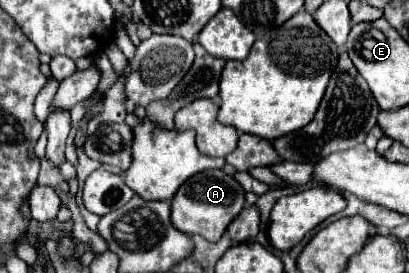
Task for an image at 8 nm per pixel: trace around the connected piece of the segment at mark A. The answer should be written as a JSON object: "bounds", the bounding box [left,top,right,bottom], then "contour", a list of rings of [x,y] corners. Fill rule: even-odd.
{"bounds":[172,169,244,241],"contour":[[[206,169],[204,173],[196,173],[196,177],[188,179],[172,197],[172,225],[186,235],[200,235],[208,241],[218,241],[232,219],[244,209],[244,189],[236,183],[236,179],[222,169]]]}

